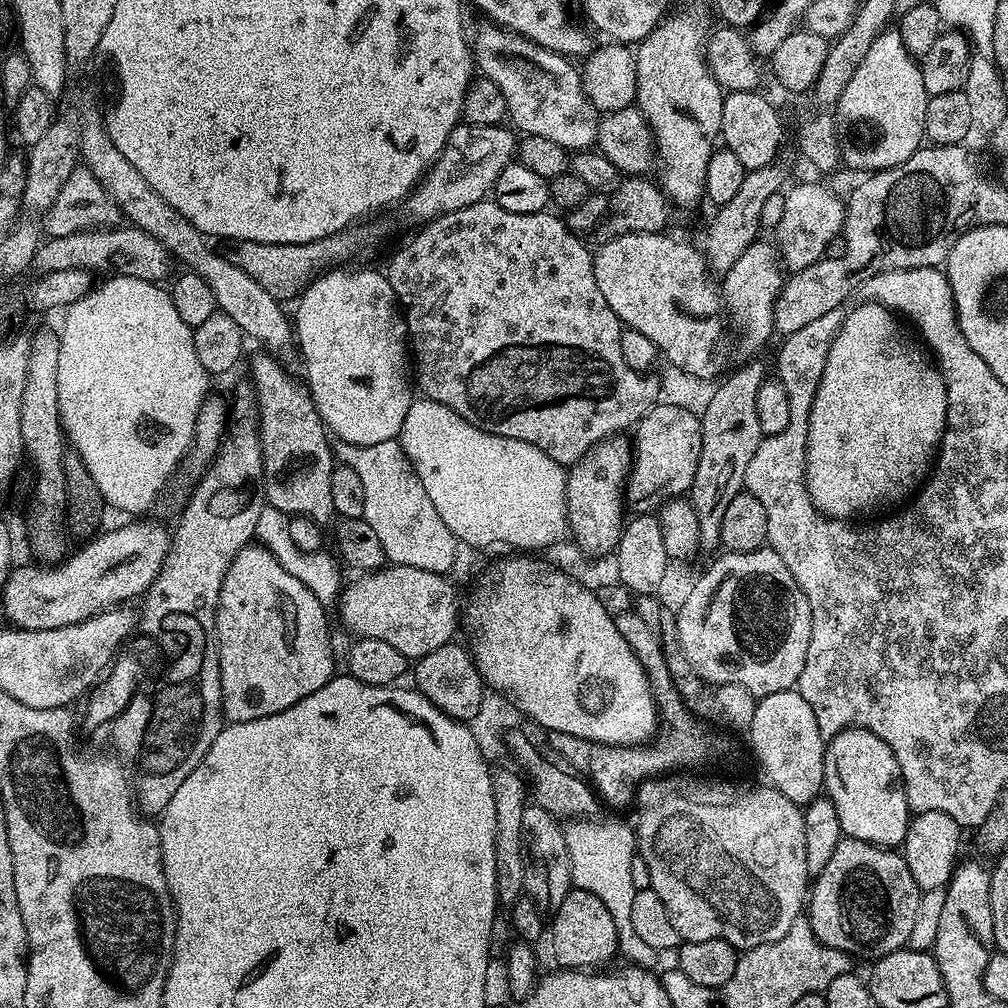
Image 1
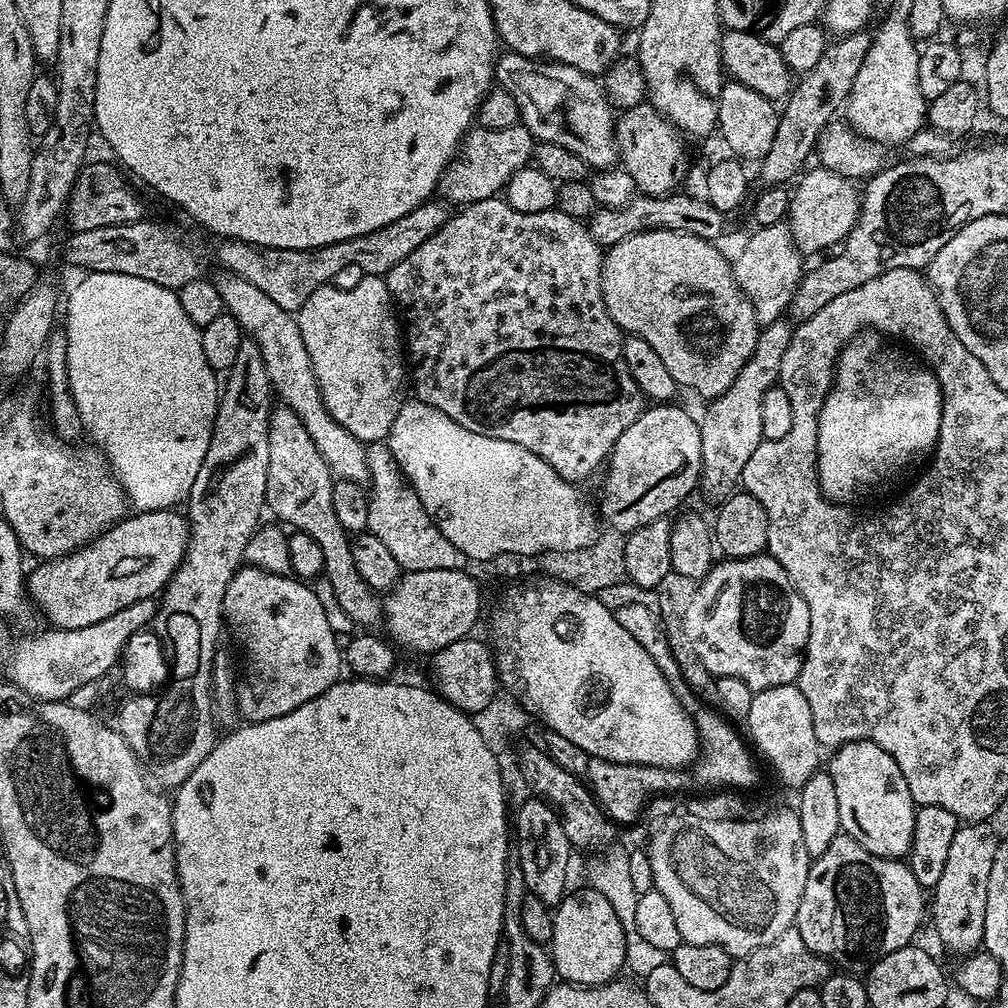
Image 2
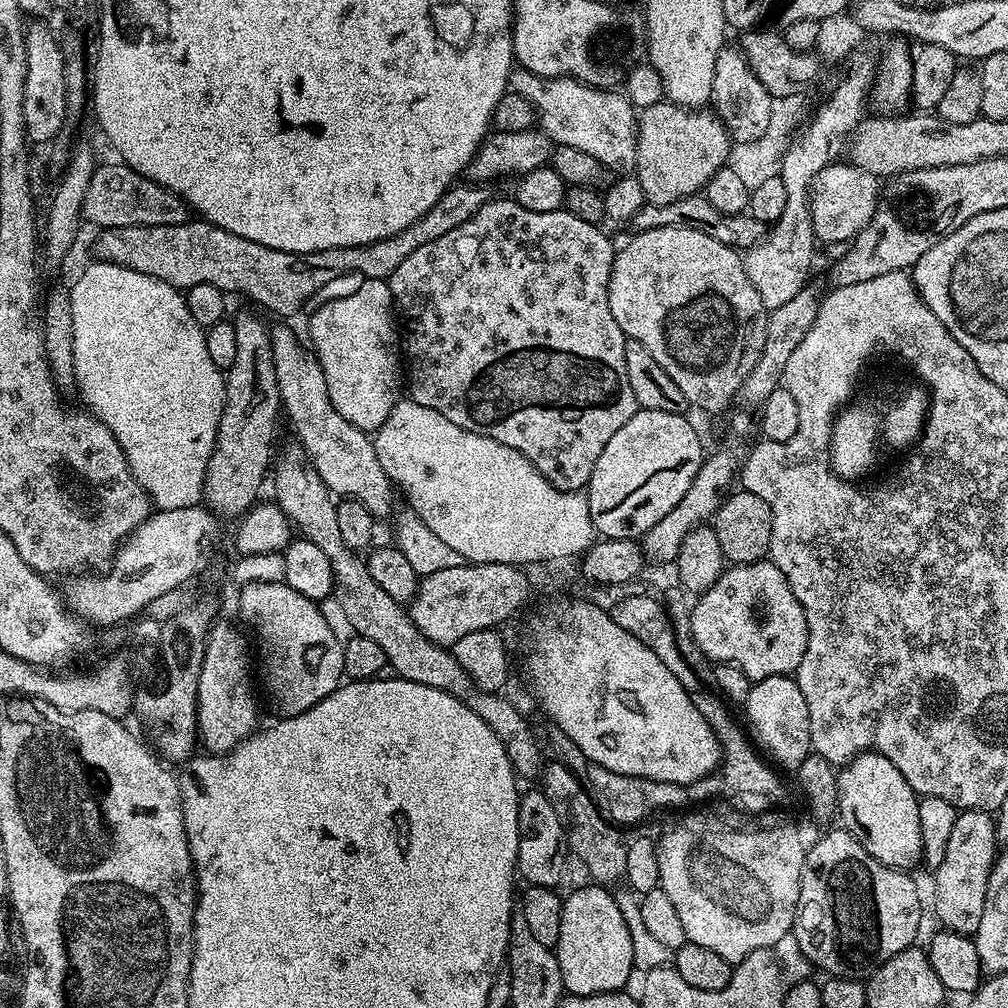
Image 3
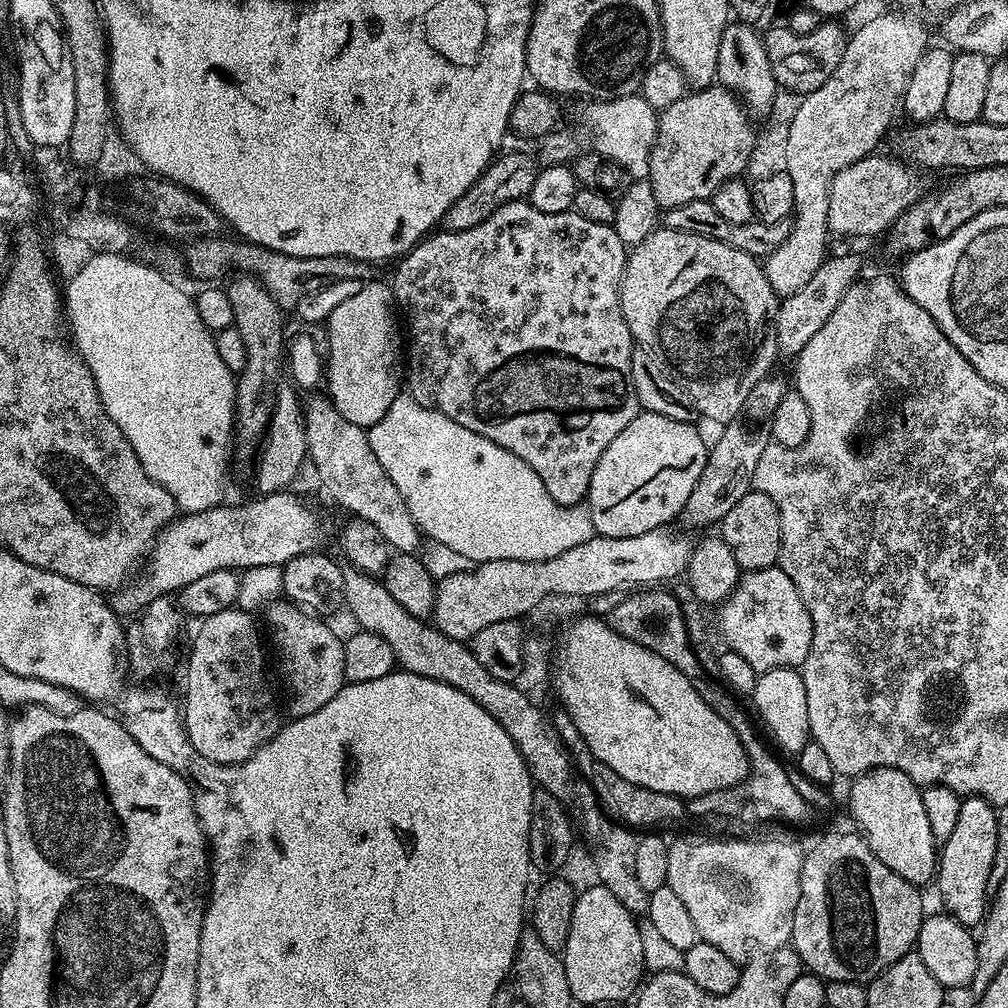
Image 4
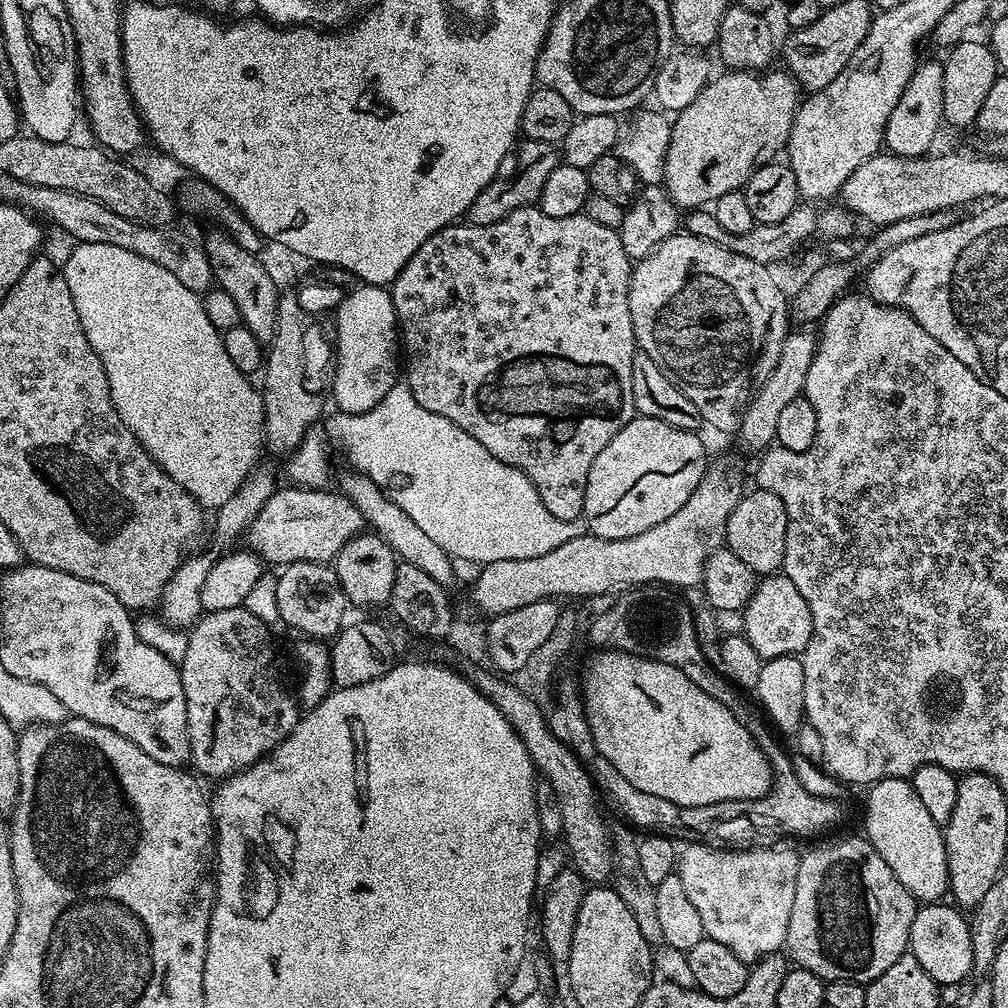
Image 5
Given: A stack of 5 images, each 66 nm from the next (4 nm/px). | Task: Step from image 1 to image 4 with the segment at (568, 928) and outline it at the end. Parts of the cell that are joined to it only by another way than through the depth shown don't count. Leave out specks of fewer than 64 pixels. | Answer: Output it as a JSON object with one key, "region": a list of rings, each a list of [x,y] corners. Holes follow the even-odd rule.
{"region":[[[592,882],[574,902],[570,938],[566,938],[562,959],[566,982],[570,982],[570,994],[577,1005],[622,1003],[641,987],[646,972],[637,917],[610,890]]]}

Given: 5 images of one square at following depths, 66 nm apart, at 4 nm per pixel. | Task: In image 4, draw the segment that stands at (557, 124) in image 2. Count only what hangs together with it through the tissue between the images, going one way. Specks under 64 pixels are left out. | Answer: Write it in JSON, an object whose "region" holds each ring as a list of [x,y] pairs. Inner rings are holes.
{"region":[[[639,94],[619,96],[613,100],[597,100],[583,105],[584,124],[592,135],[595,155],[613,160],[632,180],[648,175],[648,154],[656,140],[657,109],[651,108]]]}

